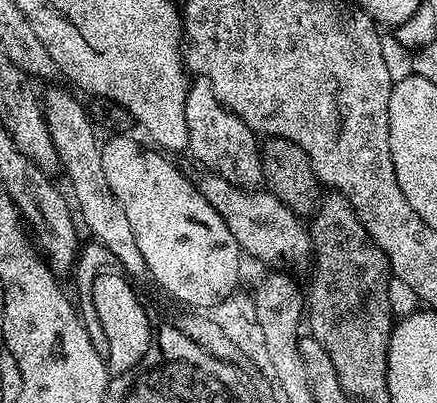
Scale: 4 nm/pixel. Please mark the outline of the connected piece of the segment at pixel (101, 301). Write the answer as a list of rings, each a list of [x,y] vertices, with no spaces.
[[[104,273],[95,277],[91,289],[95,313],[108,340],[110,354],[106,363],[111,375],[133,369],[153,342],[153,327],[150,328],[148,314],[133,288],[136,289],[123,273]]]

